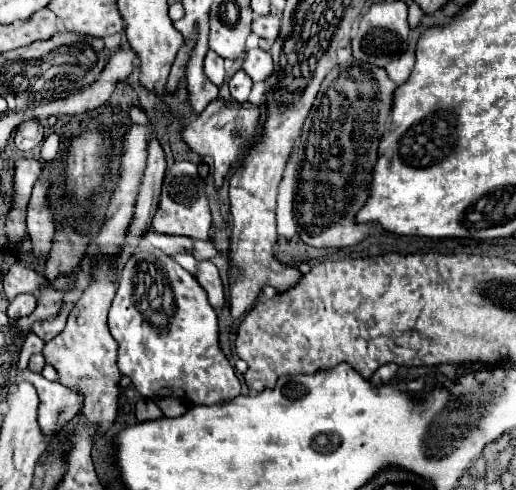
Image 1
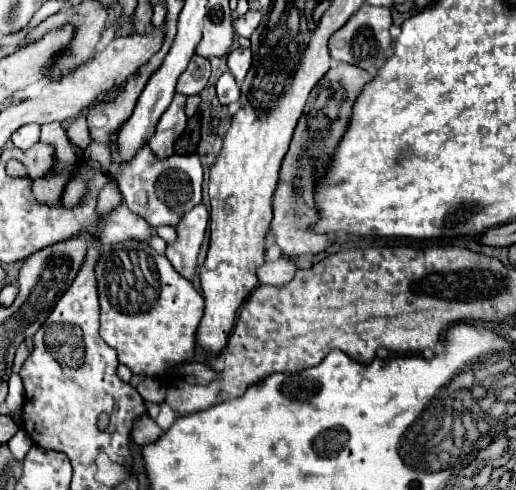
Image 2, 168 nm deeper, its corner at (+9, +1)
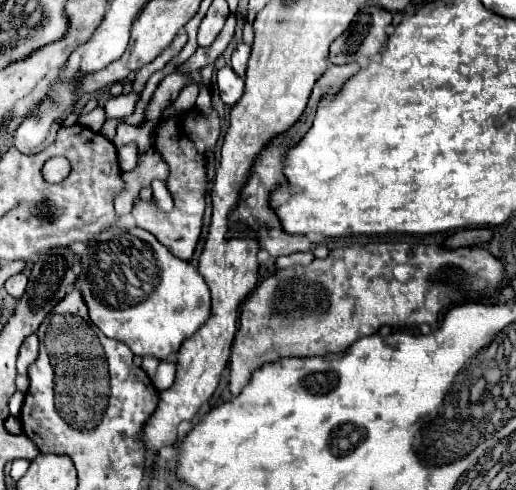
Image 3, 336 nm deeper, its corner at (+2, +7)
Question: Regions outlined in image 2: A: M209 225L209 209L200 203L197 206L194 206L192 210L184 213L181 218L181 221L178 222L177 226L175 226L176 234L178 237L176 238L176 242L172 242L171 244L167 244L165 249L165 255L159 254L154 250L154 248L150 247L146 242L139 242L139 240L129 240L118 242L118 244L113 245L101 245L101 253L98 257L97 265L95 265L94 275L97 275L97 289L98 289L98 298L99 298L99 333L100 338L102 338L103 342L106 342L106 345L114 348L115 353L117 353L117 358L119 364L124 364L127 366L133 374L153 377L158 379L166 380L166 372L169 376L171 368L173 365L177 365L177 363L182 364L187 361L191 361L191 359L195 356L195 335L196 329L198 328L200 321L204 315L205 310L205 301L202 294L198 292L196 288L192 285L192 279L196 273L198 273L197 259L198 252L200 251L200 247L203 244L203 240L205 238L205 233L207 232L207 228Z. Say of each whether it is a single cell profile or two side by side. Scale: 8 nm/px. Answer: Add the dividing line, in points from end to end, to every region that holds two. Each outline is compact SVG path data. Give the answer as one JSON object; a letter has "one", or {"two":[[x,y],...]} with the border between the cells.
{"A":{"two":[[165,255],[177,271],[191,280]]}}

